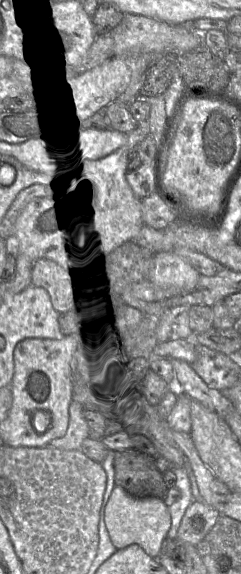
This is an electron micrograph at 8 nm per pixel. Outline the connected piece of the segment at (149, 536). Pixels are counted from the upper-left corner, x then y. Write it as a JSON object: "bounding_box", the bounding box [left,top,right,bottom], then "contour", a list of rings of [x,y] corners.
{"bounding_box":[104,486,171,558],"contour":[[[115,486],[104,506],[104,523],[110,541],[117,550],[137,544],[150,557],[157,558],[162,541],[171,527],[171,514],[163,499],[133,497],[123,488]]]}

